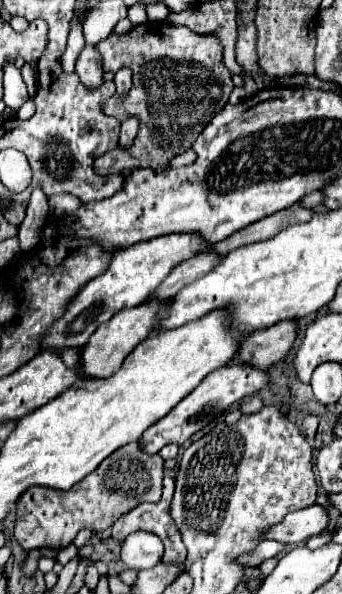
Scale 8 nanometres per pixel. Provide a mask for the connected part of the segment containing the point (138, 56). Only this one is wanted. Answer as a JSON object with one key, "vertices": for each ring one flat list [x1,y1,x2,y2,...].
{"vertices":[[146,22,126,34,112,32,96,48,102,54,104,72,130,68,134,74,132,88,124,98,112,96,108,102,102,102,104,114,120,122,130,116,140,120,138,156,122,148,110,150,94,160,94,172,98,176,136,168,166,172,174,156,192,148,198,134,226,106,234,90,232,74,222,62,222,44,216,36,200,36,188,28,170,28,166,22]]}

